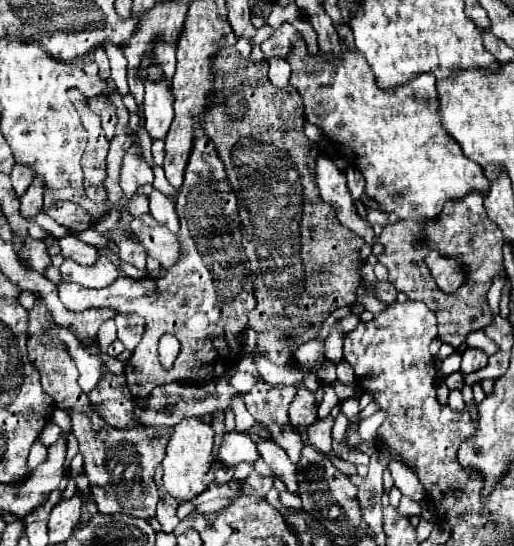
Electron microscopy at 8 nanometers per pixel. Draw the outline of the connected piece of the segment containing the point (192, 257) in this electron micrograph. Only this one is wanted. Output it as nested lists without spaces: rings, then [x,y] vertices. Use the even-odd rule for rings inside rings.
[[[203,128],[195,130],[195,144],[189,154],[189,162],[185,168],[185,180],[179,188],[179,194],[175,198],[175,210],[181,222],[179,228],[179,242],[183,248],[183,258],[179,264],[167,270],[165,278],[143,278],[143,280],[133,280],[119,276],[111,286],[91,290],[83,288],[79,284],[61,284],[59,286],[59,298],[63,306],[71,312],[83,312],[89,308],[115,308],[119,314],[139,314],[147,320],[147,330],[143,334],[141,344],[135,348],[131,360],[125,364],[125,376],[127,376],[127,386],[133,394],[133,398],[147,400],[151,396],[151,390],[155,386],[163,386],[169,382],[187,382],[187,384],[199,384],[203,382],[201,370],[209,370],[211,366],[223,362],[223,366],[229,366],[237,362],[239,354],[231,352],[241,352],[243,350],[243,334],[247,330],[247,314],[255,308],[255,296],[253,296],[253,284],[249,280],[247,272],[237,272],[239,266],[247,264],[247,256],[243,250],[241,242],[233,242],[233,232],[239,230],[239,210],[237,210],[237,198],[233,194],[233,188],[227,180],[225,168],[221,158],[217,156],[217,150],[213,142],[207,138]],[[163,334],[173,334],[181,342],[181,352],[175,360],[175,366],[171,370],[165,370],[159,362],[157,346]],[[221,342],[227,348],[227,354],[221,354],[219,346]]]

